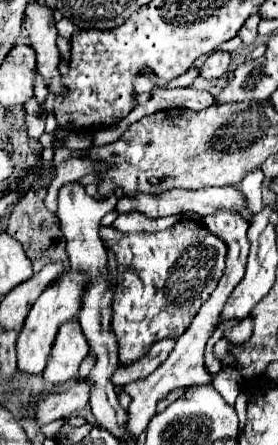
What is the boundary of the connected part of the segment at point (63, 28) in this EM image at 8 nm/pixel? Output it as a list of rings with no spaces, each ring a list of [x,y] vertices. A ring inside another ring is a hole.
[[[61,19],[61,21],[57,21],[57,33],[59,33],[61,37],[71,39],[71,37],[75,35],[75,31],[81,31],[81,27],[73,25],[69,19]]]

